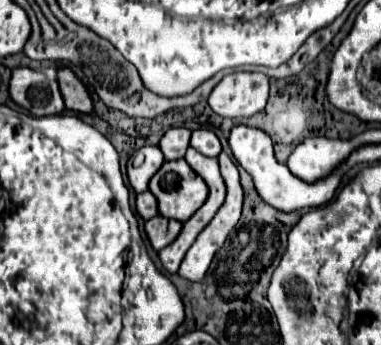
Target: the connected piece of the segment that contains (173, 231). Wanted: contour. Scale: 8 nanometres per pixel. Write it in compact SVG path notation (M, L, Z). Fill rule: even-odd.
M155 216L145 222L145 232L149 236L149 242L157 252L169 246L179 236L181 228L183 224L179 220L169 220L163 216Z

